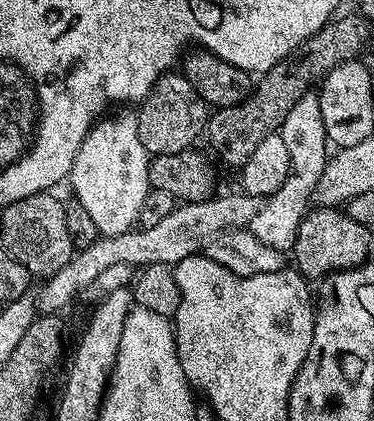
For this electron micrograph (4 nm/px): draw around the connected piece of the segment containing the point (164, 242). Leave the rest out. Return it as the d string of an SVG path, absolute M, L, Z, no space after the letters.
M242 191L227 193L224 197L219 196L212 195L206 201L188 201L186 203L176 204L174 206L176 209L169 210L160 221L153 222L148 229L141 230L142 228L140 228L138 231L113 235L112 237L101 235L96 241L89 243L89 247L76 249L71 254L69 263L65 263L65 267L61 267L61 271L57 271L52 277L48 277L42 282L43 287L35 293L36 310L43 315L58 314L60 312L58 309L65 308L74 299L79 289L85 288L86 285L88 287L92 286L101 271L107 271L113 263L125 263L126 265L134 265L136 267L142 267L144 265L170 265L174 267L186 257L196 256L206 246L207 242L219 233L224 233L227 229L248 228L253 215L257 215L257 211L261 211L264 203L264 198L254 197Z

